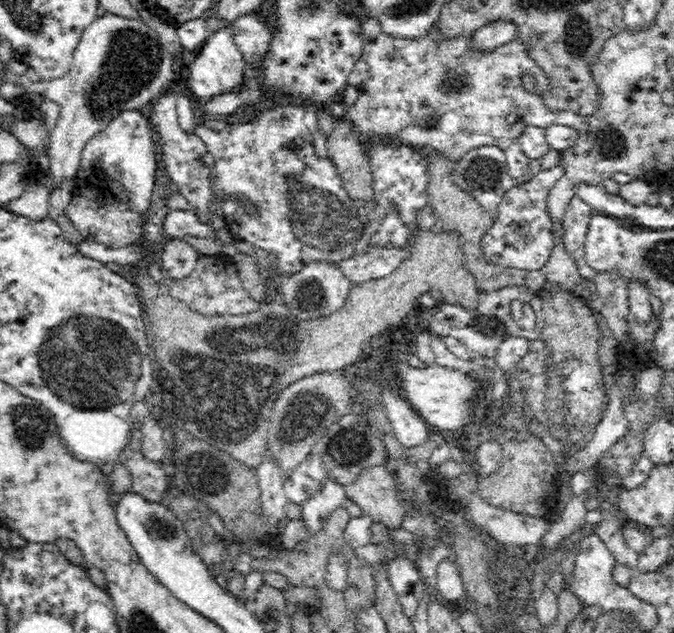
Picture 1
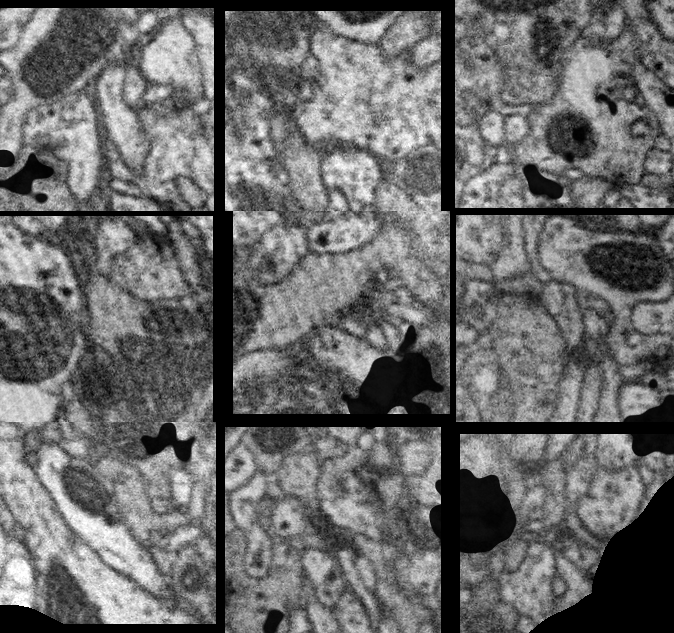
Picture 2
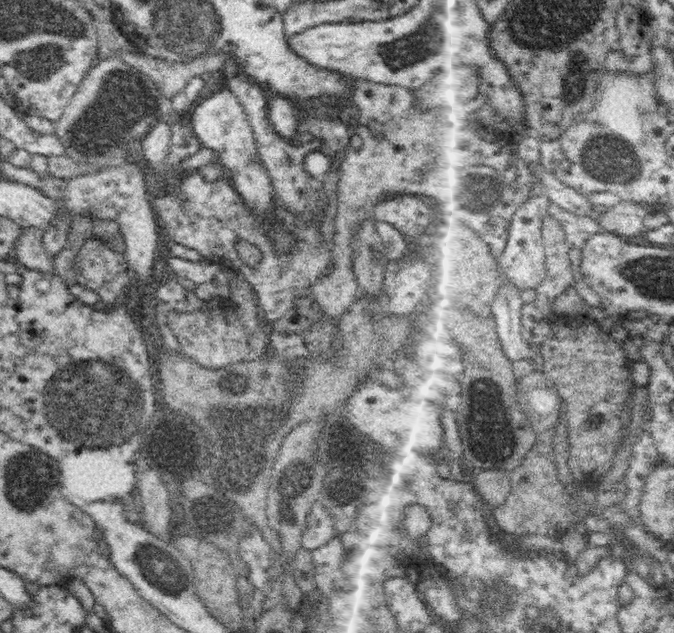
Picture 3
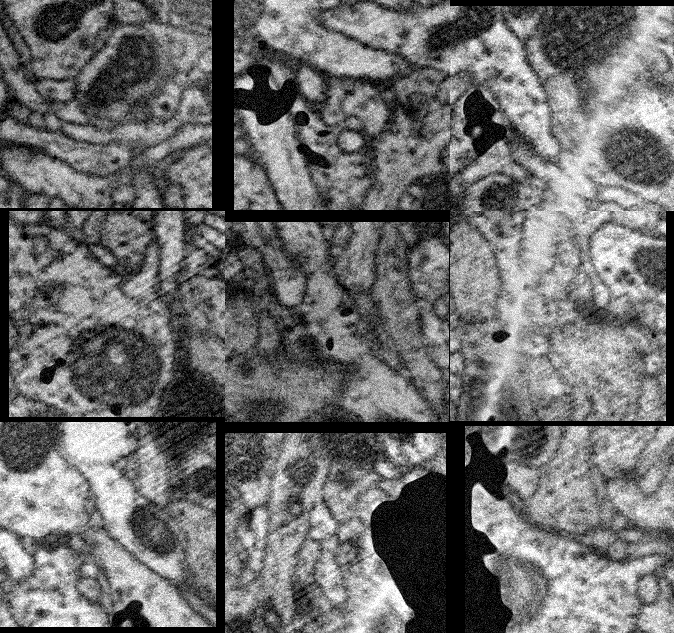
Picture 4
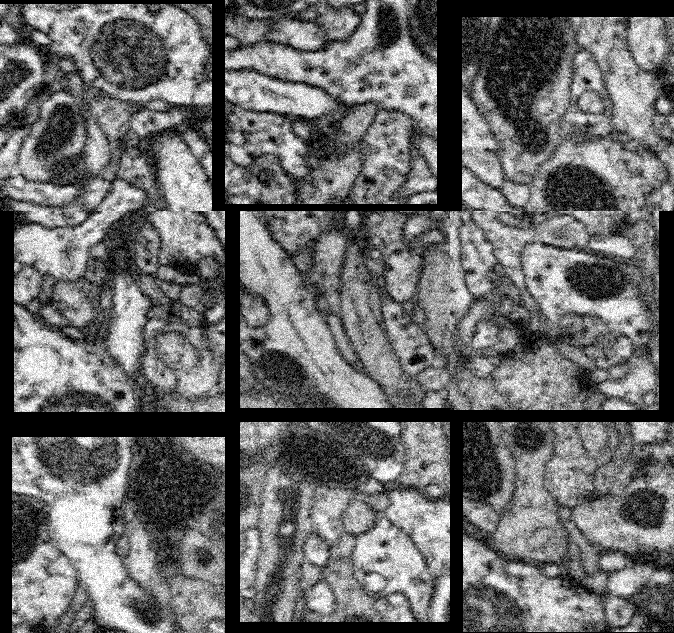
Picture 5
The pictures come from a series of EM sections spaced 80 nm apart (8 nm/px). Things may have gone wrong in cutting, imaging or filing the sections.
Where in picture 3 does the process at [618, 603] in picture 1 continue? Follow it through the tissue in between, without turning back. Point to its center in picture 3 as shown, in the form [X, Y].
[497, 587]

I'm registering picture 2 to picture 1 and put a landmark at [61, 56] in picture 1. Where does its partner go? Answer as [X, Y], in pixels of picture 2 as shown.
[12, 28]

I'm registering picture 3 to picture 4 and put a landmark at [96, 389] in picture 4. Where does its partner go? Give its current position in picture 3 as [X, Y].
[77, 428]

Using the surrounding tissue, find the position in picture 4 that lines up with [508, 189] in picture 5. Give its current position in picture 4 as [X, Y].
[562, 158]

